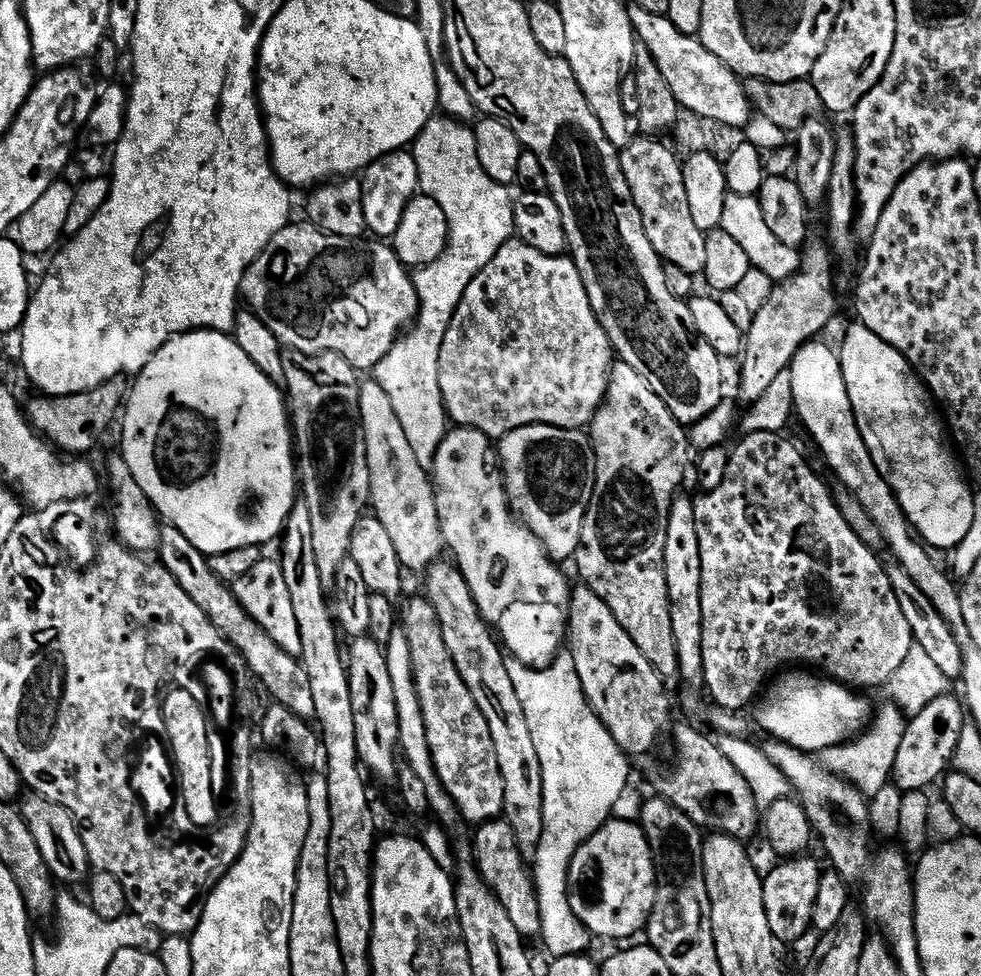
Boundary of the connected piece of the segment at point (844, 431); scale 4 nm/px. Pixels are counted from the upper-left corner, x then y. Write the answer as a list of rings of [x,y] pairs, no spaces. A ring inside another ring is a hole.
[[[809,342],[804,344],[788,366],[786,375],[790,378],[795,415],[798,420],[800,416],[805,430],[812,435],[812,440],[816,443],[817,450],[824,455],[829,470],[840,479],[840,484],[844,487],[841,489],[847,495],[854,497],[858,506],[862,506],[862,510],[866,510],[866,514],[870,516],[870,522],[874,522],[874,526],[880,531],[881,541],[886,545],[886,548],[888,544],[889,550],[892,551],[891,559],[900,564],[902,570],[910,576],[919,595],[927,600],[937,612],[941,614],[955,613],[960,606],[957,585],[953,583],[949,573],[944,568],[943,570],[936,568],[935,562],[928,557],[930,555],[929,549],[914,535],[912,525],[908,523],[904,511],[898,506],[896,496],[890,490],[886,480],[882,478],[878,466],[874,466],[874,462],[870,458],[870,450],[866,450],[866,442],[862,442],[862,434],[856,425],[854,410],[850,406],[850,394],[846,394],[846,378],[842,378],[842,366],[837,349],[833,345],[831,348],[828,344],[820,343]]]

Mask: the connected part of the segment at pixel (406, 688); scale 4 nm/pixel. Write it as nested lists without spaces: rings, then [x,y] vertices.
[[[403,627],[394,628],[393,636],[386,645],[384,653],[386,654],[386,666],[390,670],[390,683],[394,686],[394,702],[398,706],[399,755],[402,757],[403,763],[408,764],[410,770],[414,770],[414,774],[418,774],[418,778],[422,778],[422,783],[426,786],[426,798],[430,798],[430,812],[435,823],[452,830],[455,824],[461,823],[460,812],[456,808],[456,803],[450,798],[450,794],[446,794],[446,790],[440,785],[440,779],[434,770],[430,742],[426,739],[426,722],[422,719],[421,703],[418,702],[418,692],[414,682],[410,642],[406,642]]]

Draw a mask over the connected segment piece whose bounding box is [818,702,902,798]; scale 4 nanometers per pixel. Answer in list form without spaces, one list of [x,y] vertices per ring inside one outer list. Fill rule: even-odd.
[[[885,704],[885,708],[875,713],[874,719],[856,739],[849,740],[847,744],[830,746],[818,754],[818,759],[826,771],[840,776],[845,783],[852,784],[865,798],[878,794],[878,790],[882,790],[885,784],[889,783],[894,758],[898,758],[902,713],[895,704]]]

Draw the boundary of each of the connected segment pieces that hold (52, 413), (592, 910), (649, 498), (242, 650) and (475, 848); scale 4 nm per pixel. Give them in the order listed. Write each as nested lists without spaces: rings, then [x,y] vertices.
[[[117,378],[106,381],[102,386],[94,390],[86,390],[82,394],[70,394],[69,396],[46,396],[36,394],[29,404],[26,404],[26,417],[29,424],[52,445],[53,448],[64,454],[88,454],[92,447],[100,440],[100,435],[111,426],[117,423],[122,412],[122,405],[126,400],[126,384],[123,379]]]
[[[611,819],[577,850],[568,871],[570,906],[593,937],[628,940],[645,931],[654,910],[656,862],[639,823]]]
[[[623,362],[613,363],[608,373],[608,389],[604,394],[604,400],[600,403],[600,408],[592,416],[590,425],[590,439],[592,441],[592,453],[596,459],[596,471],[592,481],[592,494],[588,497],[588,507],[584,509],[584,521],[582,522],[582,534],[580,535],[580,545],[574,557],[574,565],[580,571],[583,587],[594,590],[594,594],[598,594],[598,598],[602,598],[602,602],[606,602],[606,606],[610,606],[610,610],[614,610],[614,618],[618,618],[618,622],[622,622],[622,630],[626,630],[626,634],[630,634],[630,638],[634,638],[634,646],[638,646],[638,650],[642,650],[642,658],[646,658],[646,662],[650,662],[650,666],[654,666],[654,670],[662,678],[675,677],[679,673],[678,654],[674,646],[674,628],[670,626],[670,606],[668,605],[668,587],[666,586],[666,570],[664,569],[664,551],[666,550],[666,526],[668,525],[668,511],[672,505],[672,501],[676,499],[681,491],[680,483],[684,480],[684,471],[689,471],[690,456],[688,460],[688,452],[690,453],[690,436],[686,431],[685,425],[676,421],[674,414],[670,414],[670,410],[666,406],[666,402],[662,402],[662,398],[658,398],[658,394],[654,394],[654,390],[650,390],[646,378],[642,378],[642,374],[638,374],[638,370],[634,370],[634,366]]]
[[[167,526],[160,528],[160,551],[158,553],[159,563],[164,565],[170,574],[174,574],[174,582],[190,594],[191,600],[210,618],[210,622],[236,647],[236,651],[248,664],[248,671],[253,677],[260,679],[263,685],[272,696],[273,701],[286,710],[292,710],[298,718],[311,721],[314,717],[314,698],[310,691],[310,678],[306,678],[306,670],[299,659],[280,646],[268,634],[250,618],[250,614],[240,605],[235,591],[229,585],[221,582],[218,574],[210,570],[208,557],[182,534],[182,530],[169,528]]]
[[[503,818],[488,820],[475,829],[476,837],[470,840],[474,863],[480,876],[490,886],[490,890],[502,902],[506,914],[510,914],[510,922],[518,929],[518,934],[525,938],[539,937],[542,930],[542,914],[538,910],[538,894],[533,873],[526,865],[526,858],[520,852],[518,838],[514,838],[514,830],[510,830],[508,821]]]

